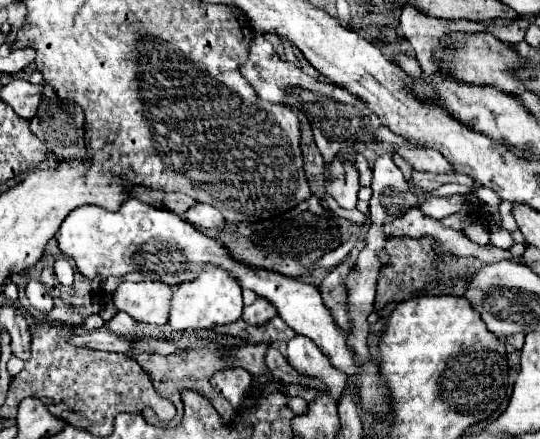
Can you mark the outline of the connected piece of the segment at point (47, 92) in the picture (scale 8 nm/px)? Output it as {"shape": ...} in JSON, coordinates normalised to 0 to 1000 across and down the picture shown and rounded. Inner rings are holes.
{"shape":[[[80,194],[80,216],[76,235],[69,248],[69,262],[54,271],[57,303],[72,312],[109,362],[154,362],[165,367],[161,344],[157,344],[157,312],[154,312],[154,253],[143,235],[135,230],[117,230],[102,212],[94,194]]]}

